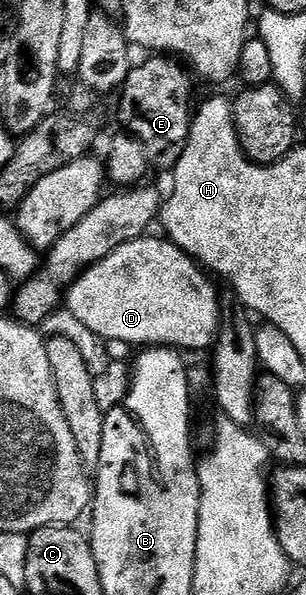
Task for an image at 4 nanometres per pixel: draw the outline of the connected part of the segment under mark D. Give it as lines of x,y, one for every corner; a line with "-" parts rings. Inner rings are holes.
141,237
126,245
118,245
118,249
110,253
110,257
83,271
66,292
66,310
104,341
113,339
116,343
171,347
184,353
207,352
215,348
216,339
220,336
222,302
220,303
215,289
212,288
213,280
182,248
176,247
167,238
152,238

